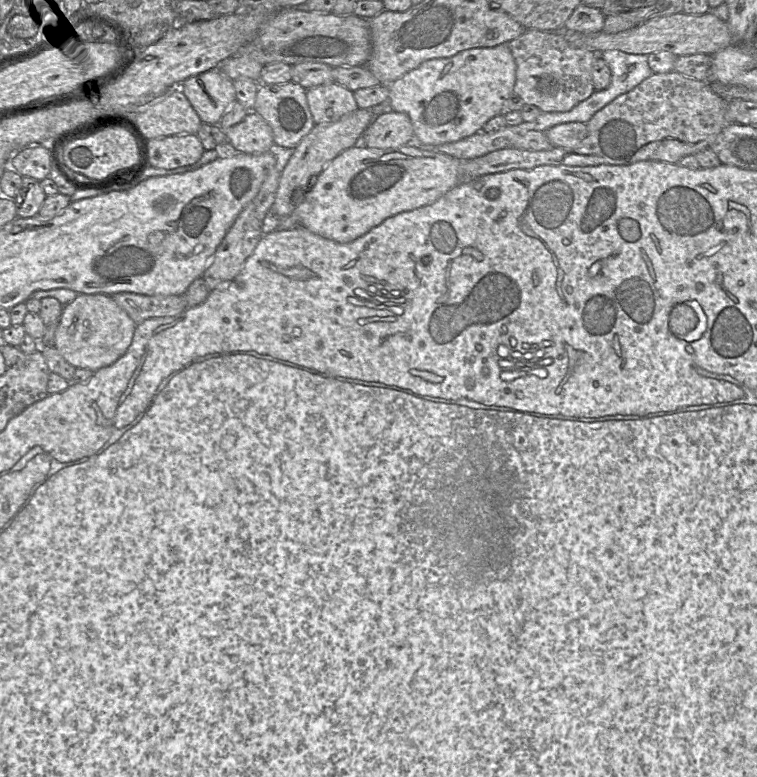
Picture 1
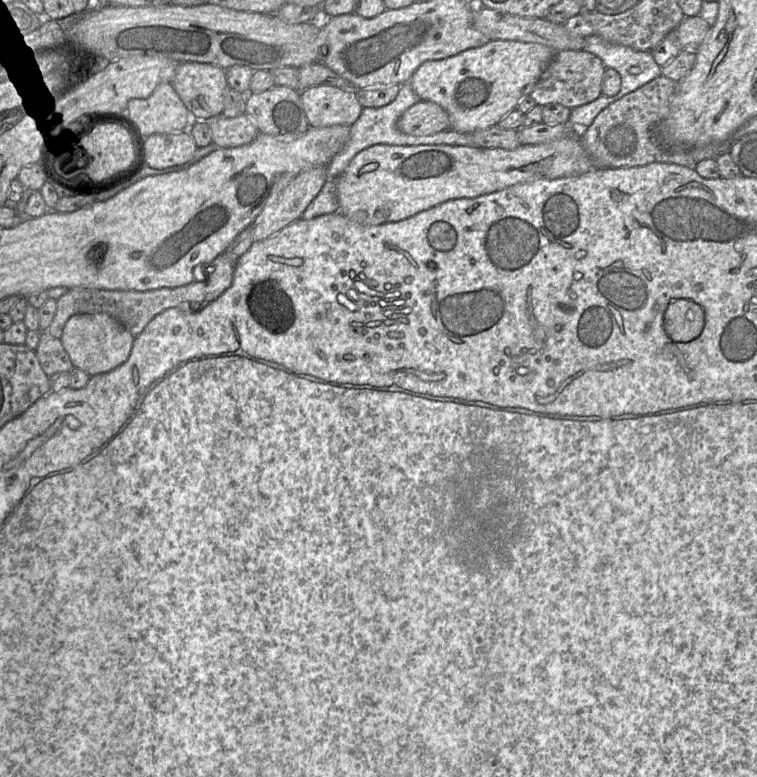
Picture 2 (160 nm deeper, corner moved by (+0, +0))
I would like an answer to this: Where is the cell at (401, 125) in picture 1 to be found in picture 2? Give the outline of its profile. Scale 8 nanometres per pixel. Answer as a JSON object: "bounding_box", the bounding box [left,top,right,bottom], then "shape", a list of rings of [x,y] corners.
{"bounding_box":[397,101,450,136],"shape":[[[419,101],[397,121],[397,129],[407,135],[427,136],[450,129],[447,112],[430,101]]]}

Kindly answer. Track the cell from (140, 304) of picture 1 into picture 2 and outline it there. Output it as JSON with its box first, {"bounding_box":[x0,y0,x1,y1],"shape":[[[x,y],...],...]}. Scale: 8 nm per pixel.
{"bounding_box":[46,253,235,338],"shape":[[[225,253],[212,262],[201,266],[195,272],[195,281],[177,288],[160,288],[149,291],[103,290],[73,288],[57,300],[57,309],[52,323],[46,331],[55,338],[61,338],[64,326],[70,317],[78,314],[106,313],[122,324],[134,337],[159,313],[172,308],[198,307],[221,296],[231,285],[235,270],[231,258]]]}

